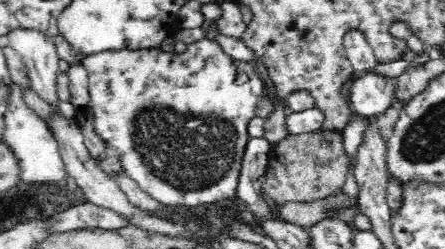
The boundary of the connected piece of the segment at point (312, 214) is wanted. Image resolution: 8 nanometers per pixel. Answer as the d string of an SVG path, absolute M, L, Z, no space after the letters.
M339 192L335 196L323 200L313 200L313 202L282 203L273 207L274 217L284 220L289 224L307 229L317 222L326 218L324 210L329 207L340 207L341 205L354 205L357 199L350 198L347 194Z

